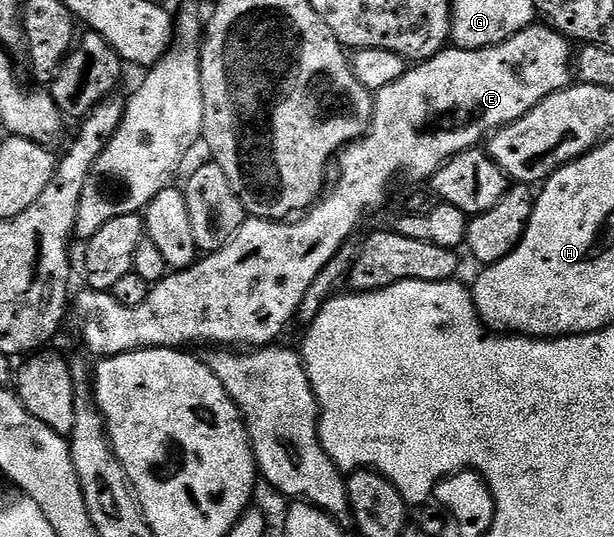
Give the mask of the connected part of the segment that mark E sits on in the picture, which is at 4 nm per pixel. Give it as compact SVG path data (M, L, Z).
M533 26L531 28L527 28L526 30L522 30L518 34L514 34L510 39L508 39L506 42L502 42L501 44L495 44L494 46L490 46L489 48L479 48L478 50L466 50L465 48L457 48L455 46L448 46L445 47L437 56L432 56L428 60L422 60L416 63L413 63L411 67L409 67L407 70L404 71L402 74L402 78L398 78L398 82L390 82L390 86L382 86L379 88L378 91L374 94L374 99L372 102L372 125L368 127L368 132L365 136L363 136L362 139L356 140L353 142L353 144L348 145L347 148L343 149L339 153L338 156L338 164L340 160L340 173L336 176L336 185L329 187L327 191L325 191L324 195L320 197L319 200L316 201L315 204L312 205L311 208L308 209L307 212L303 213L302 218L292 218L289 219L287 222L282 220L257 220L255 218L248 218L245 219L244 225L240 227L238 230L238 234L234 234L234 238L230 238L230 242L226 246L222 246L222 250L218 250L217 252L210 252L207 253L203 258L197 259L196 263L191 264L188 268L182 268L176 271L173 271L171 274L164 277L163 280L160 280L157 282L157 284L151 285L148 289L148 297L146 298L146 302L142 302L138 306L134 306L131 308L130 306L122 306L122 302L118 302L115 298L113 298L111 292L93 292L91 290L84 290L84 293L81 294L80 297L75 300L74 303L71 305L70 308L70 320L72 316L72 320L74 323L76 323L76 332L78 335L80 335L80 340L82 343L85 344L86 347L89 348L90 351L93 352L94 355L96 355L96 358L107 358L109 356L117 356L118 354L122 354L123 352L136 352L140 348L178 348L183 349L185 346L192 346L188 344L212 344L208 346L247 346L249 349L253 348L262 348L265 346L272 346L277 343L276 340L279 338L280 335L284 332L284 327L287 326L288 323L291 322L291 320L294 320L294 317L299 313L300 310L300 303L302 302L302 298L306 298L306 290L310 290L310 282L314 282L314 278L318 278L318 274L321 272L321 270L324 269L326 266L326 262L330 262L330 258L334 258L334 254L338 254L341 250L341 248L345 247L349 243L348 240L351 238L352 235L355 234L356 231L360 228L360 223L363 222L364 219L367 218L368 215L371 214L371 212L376 212L379 210L380 207L383 206L384 203L388 200L388 187L392 184L392 179L395 178L395 176L404 175L406 179L408 180L424 180L424 182L431 181L432 177L435 176L438 169L440 169L444 163L447 162L450 158L454 158L458 154L462 154L466 150L470 150L471 148L477 147L485 138L491 137L492 133L499 130L499 128L504 128L508 124L514 123L518 118L522 118L527 112L530 110L534 110L534 106L538 106L538 102L542 102L546 99L547 96L550 94L554 94L558 90L562 90L563 88L567 88L569 84L573 83L574 80L574 48L573 45L570 43L568 37L561 34L561 32L556 32L553 30L553 28L549 28L547 26Z

